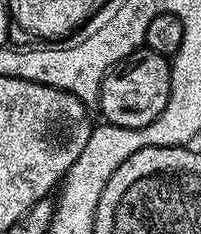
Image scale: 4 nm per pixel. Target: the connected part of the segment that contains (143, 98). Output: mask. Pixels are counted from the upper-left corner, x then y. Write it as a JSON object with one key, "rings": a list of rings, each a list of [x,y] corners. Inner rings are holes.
{"rings":[[[149,49],[125,60],[117,69],[111,70],[102,82],[101,118],[116,127],[146,127],[156,121],[156,117],[160,117],[168,105],[171,70],[172,63],[167,56],[157,55]]]}

